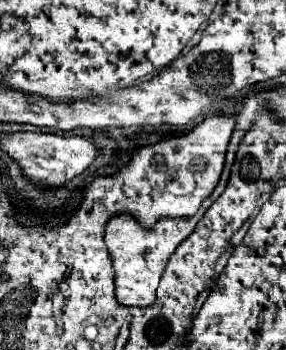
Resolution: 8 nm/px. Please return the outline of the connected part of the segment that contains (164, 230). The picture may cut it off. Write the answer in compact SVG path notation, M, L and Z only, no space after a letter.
M229 144L227 150L227 160L225 160L225 168L221 174L219 184L215 186L213 194L201 204L201 208L197 210L197 214L189 216L189 218L163 218L159 220L151 230L145 230L135 218L131 218L129 214L121 214L117 218L113 218L107 224L107 232L105 232L105 242L107 248L113 256L113 268L115 268L115 298L119 304L123 306L151 306L155 302L155 290L159 286L159 280L165 272L165 266L171 258L171 254L175 252L175 248L195 230L197 222L203 218L203 214L209 210L209 206L221 196L221 192L227 186L229 180L229 172L235 160L235 152L237 152L239 144Z

